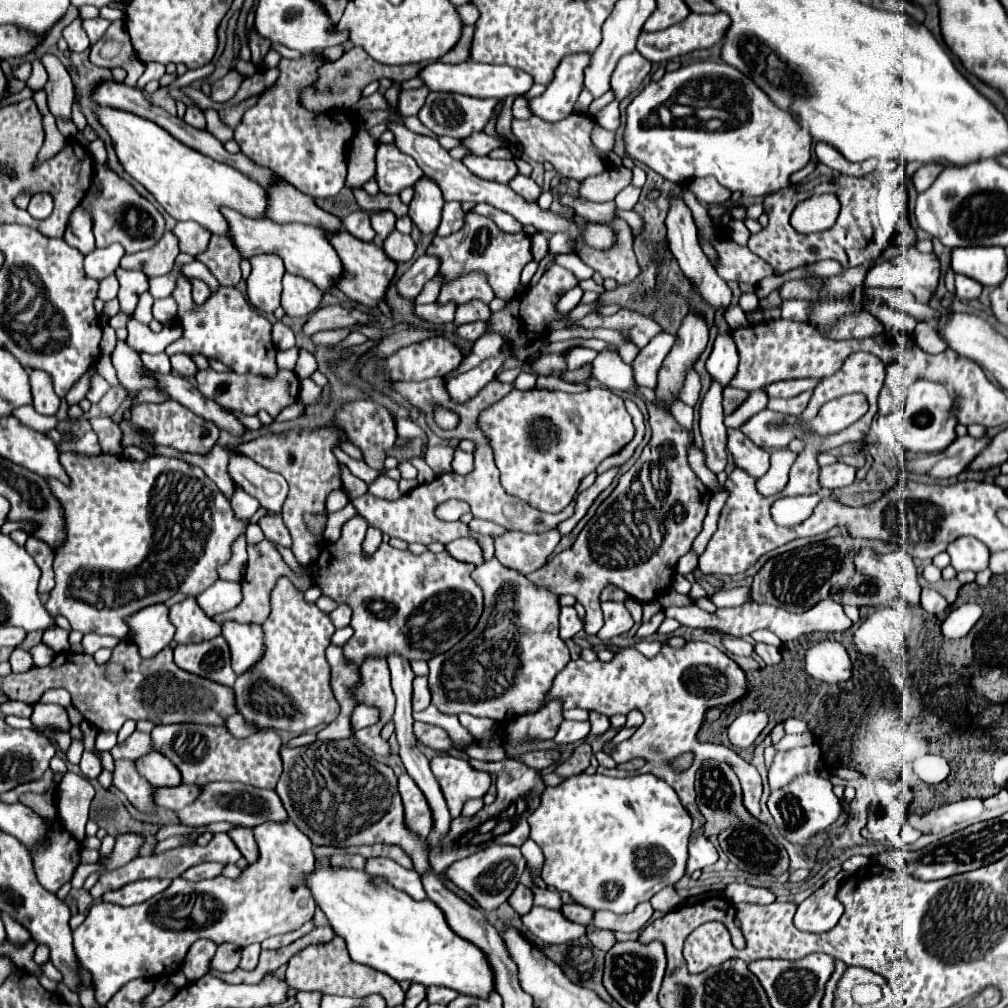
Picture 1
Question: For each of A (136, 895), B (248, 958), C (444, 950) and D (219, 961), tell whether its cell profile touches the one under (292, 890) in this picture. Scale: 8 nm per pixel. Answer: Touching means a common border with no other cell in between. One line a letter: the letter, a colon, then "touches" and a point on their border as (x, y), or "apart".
A: touches (138, 902)
B: touches (250, 944)
C: touches (307, 887)
D: touches (230, 943)

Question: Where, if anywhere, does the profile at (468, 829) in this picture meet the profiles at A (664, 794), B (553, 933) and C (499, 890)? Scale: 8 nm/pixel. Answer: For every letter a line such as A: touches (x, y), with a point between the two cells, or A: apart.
A: touches (533, 812)
B: apart
C: touches (480, 850)

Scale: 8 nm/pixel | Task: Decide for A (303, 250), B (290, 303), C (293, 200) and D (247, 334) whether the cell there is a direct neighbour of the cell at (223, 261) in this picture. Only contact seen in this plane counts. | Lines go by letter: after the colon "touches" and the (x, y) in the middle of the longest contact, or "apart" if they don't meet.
A: touches (234, 246)
B: apart
C: apart
D: touches (228, 286)

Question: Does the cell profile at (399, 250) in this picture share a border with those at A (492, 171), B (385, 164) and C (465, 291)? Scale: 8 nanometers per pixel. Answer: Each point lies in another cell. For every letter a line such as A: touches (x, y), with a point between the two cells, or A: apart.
A: apart
B: apart
C: apart

